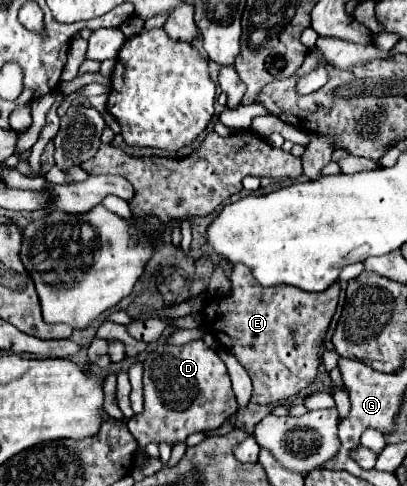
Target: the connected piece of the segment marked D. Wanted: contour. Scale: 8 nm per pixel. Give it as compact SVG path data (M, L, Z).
M201 339L187 345L159 345L143 363L145 411L127 421L129 431L145 449L149 443L181 443L191 433L221 427L237 411L225 363Z

